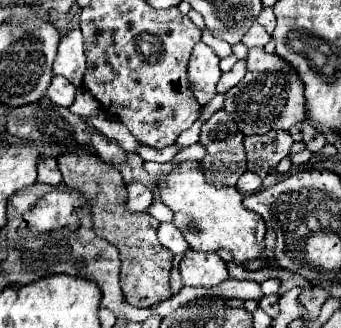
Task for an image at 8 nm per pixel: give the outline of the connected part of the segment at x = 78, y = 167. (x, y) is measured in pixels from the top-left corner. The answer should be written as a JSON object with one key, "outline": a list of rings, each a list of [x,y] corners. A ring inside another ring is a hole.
{"outline":[[[84,147],[76,151],[68,151],[58,157],[58,167],[62,171],[64,183],[80,191],[86,201],[92,205],[94,213],[94,231],[102,239],[110,241],[120,251],[122,271],[120,271],[120,287],[126,301],[134,307],[152,307],[164,299],[168,299],[168,273],[172,269],[172,253],[166,251],[156,239],[158,221],[150,215],[128,215],[124,209],[126,199],[126,183],[118,171],[108,171],[100,159]]]}

